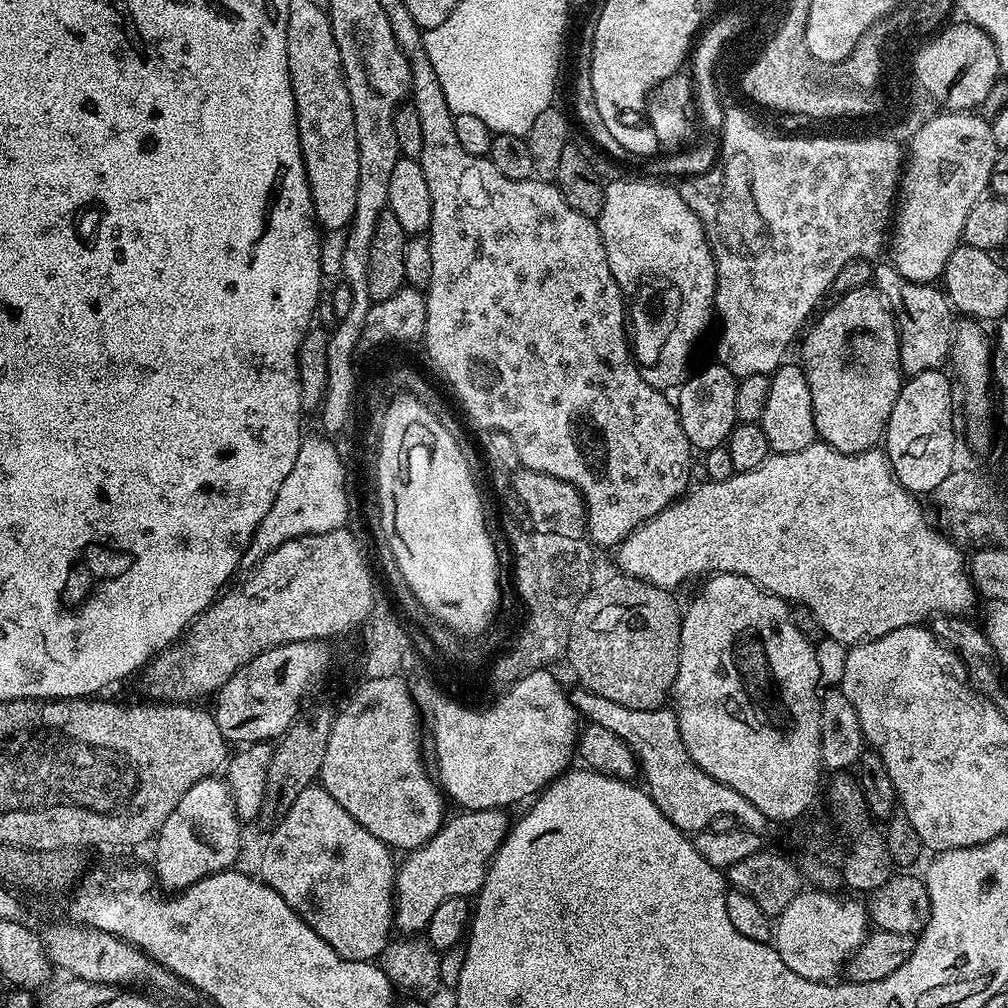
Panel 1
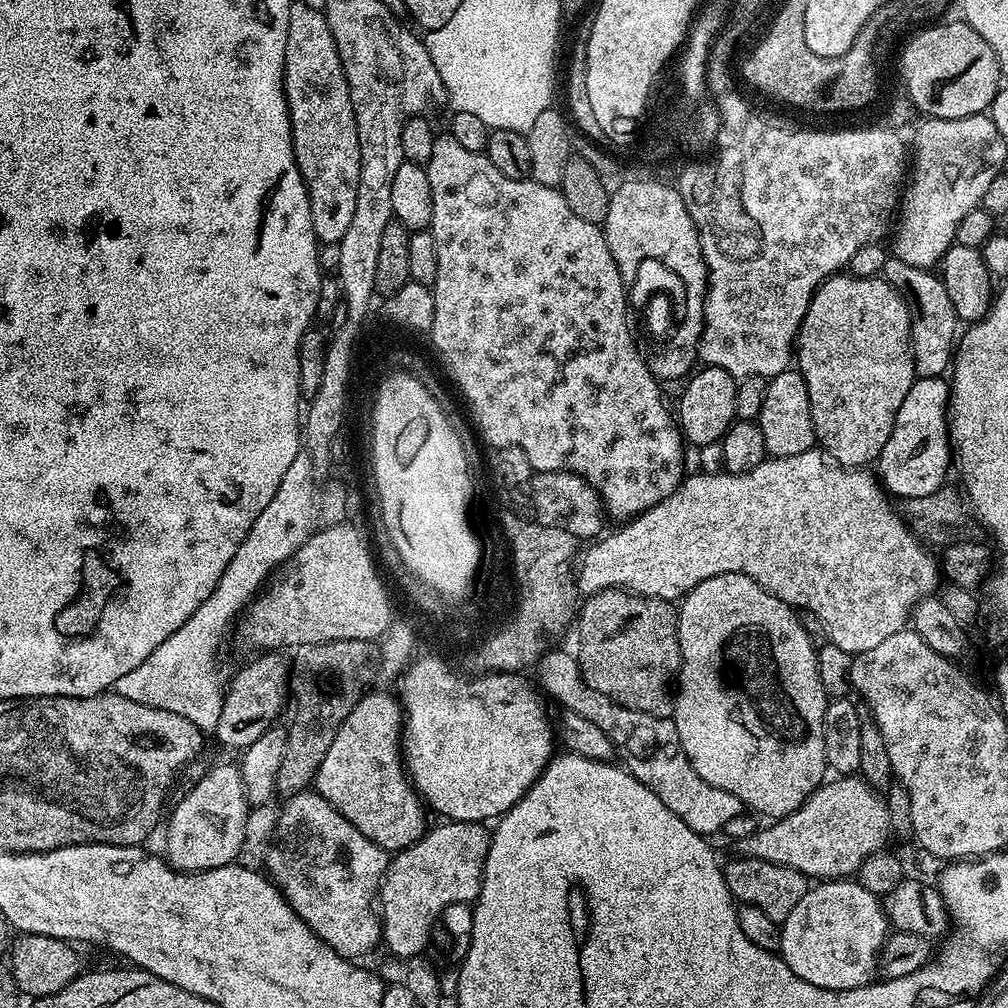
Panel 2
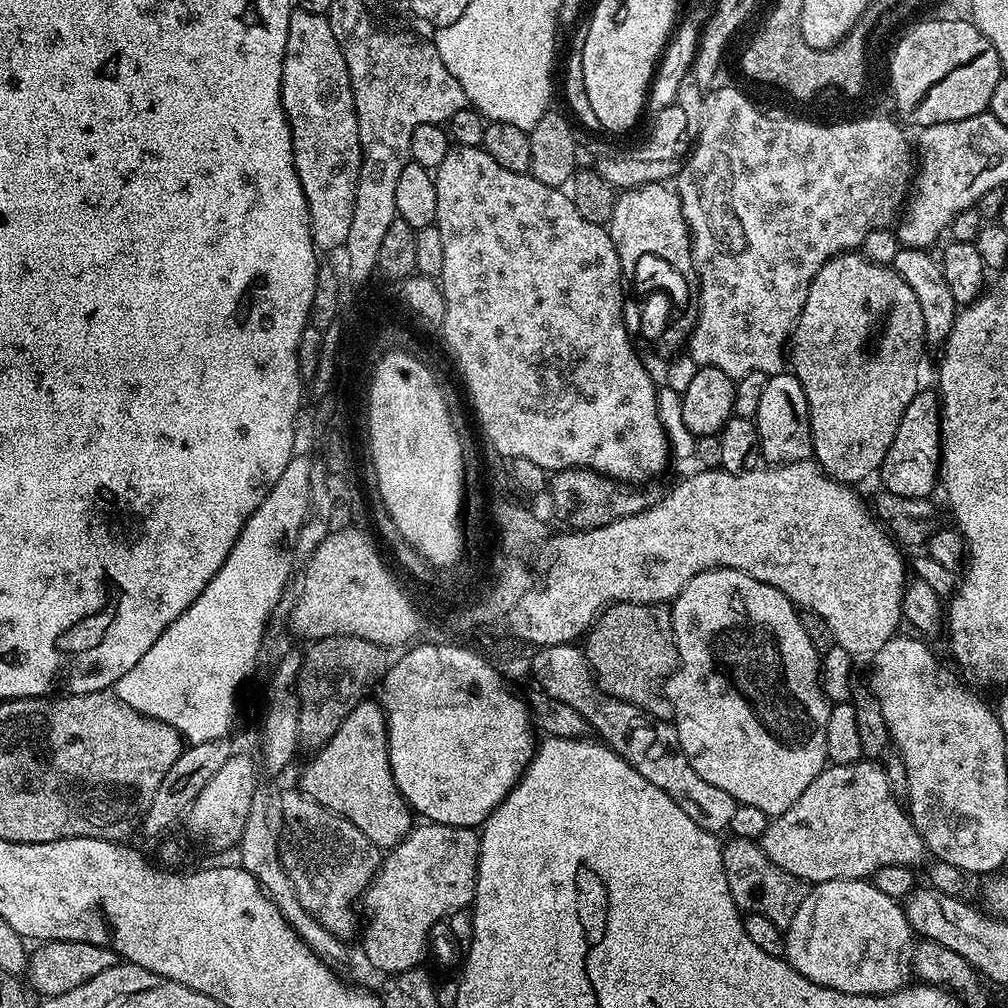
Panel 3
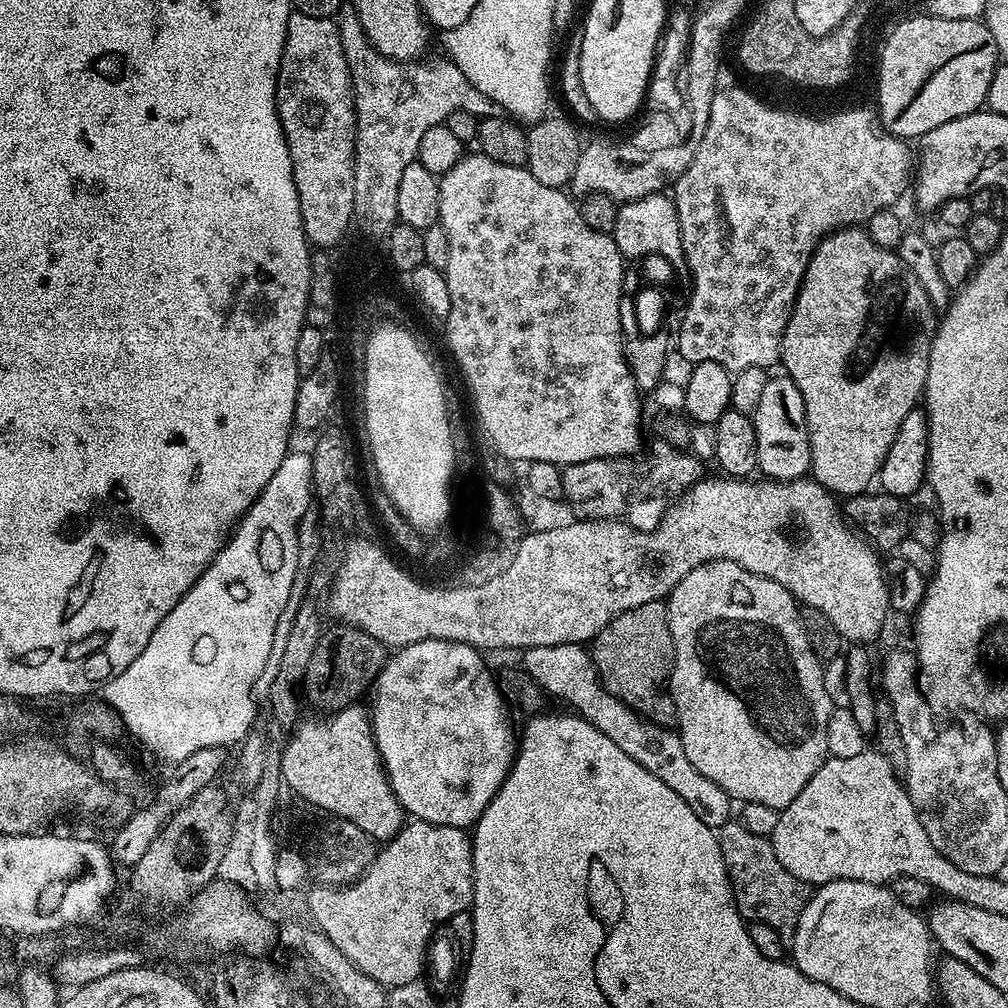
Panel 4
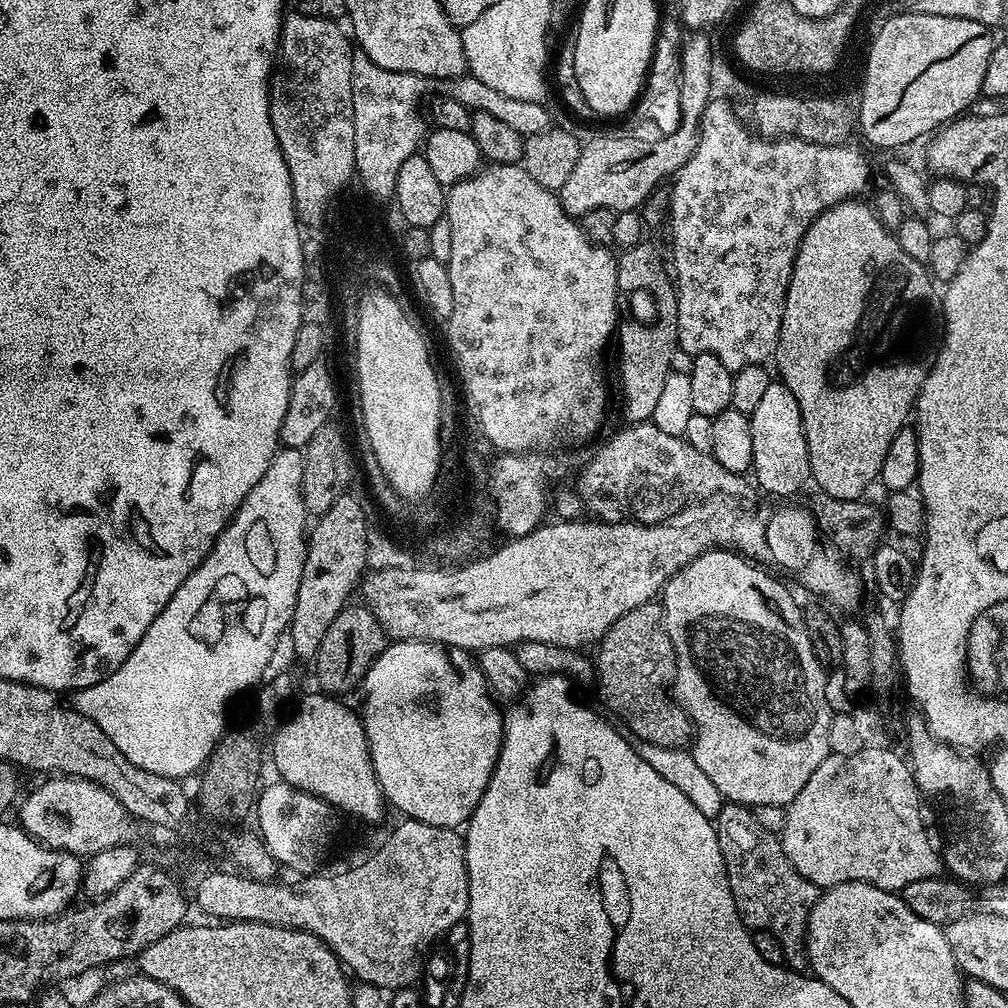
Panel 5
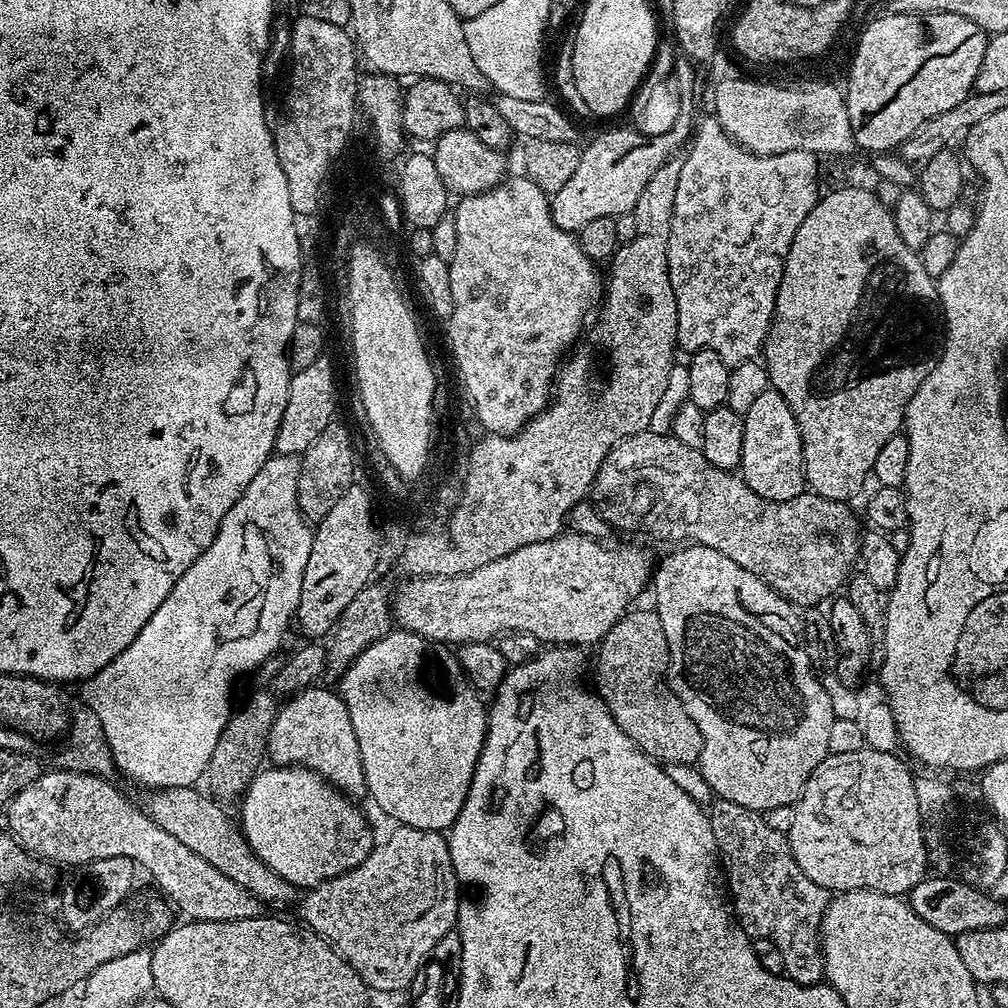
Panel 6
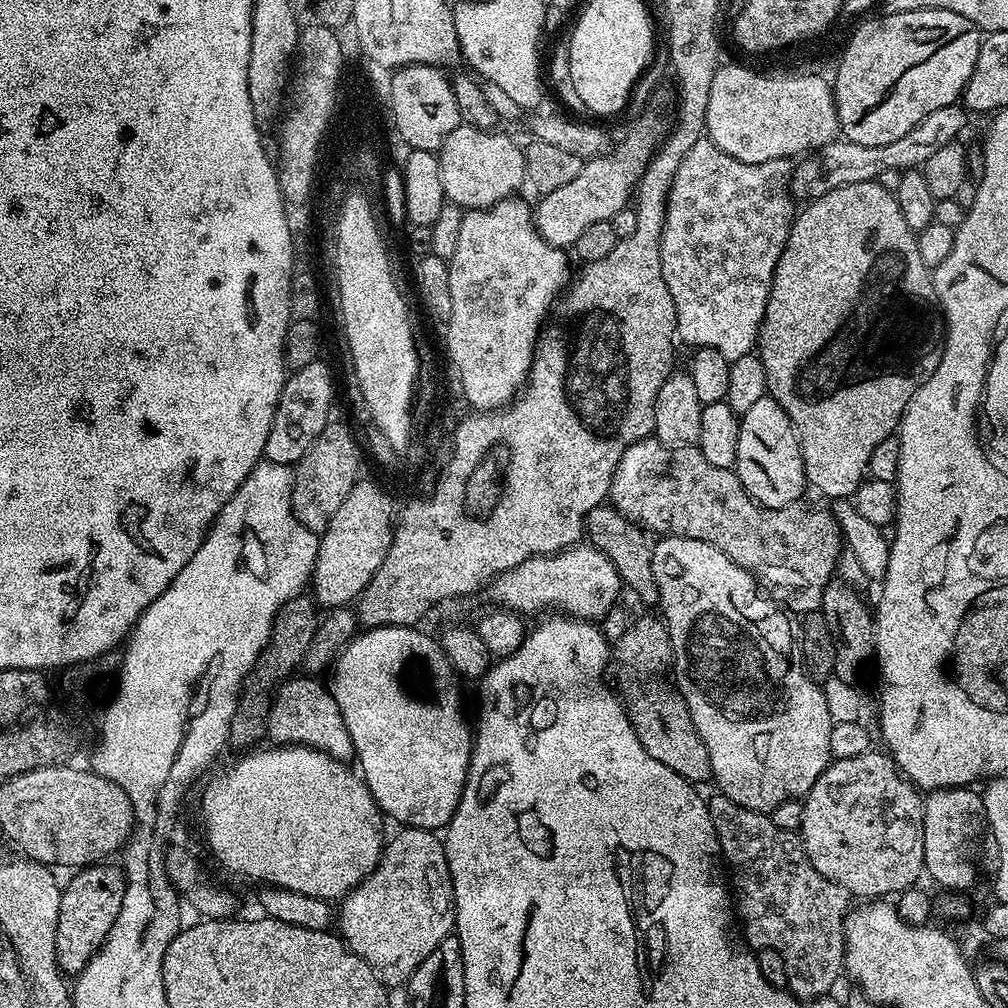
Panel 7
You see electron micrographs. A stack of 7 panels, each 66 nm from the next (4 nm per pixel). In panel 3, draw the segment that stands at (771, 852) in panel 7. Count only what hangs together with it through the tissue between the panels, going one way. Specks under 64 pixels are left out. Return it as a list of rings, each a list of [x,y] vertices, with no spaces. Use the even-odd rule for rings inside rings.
[[[732,836],[723,841],[720,853],[730,894],[741,913],[762,914],[762,918],[770,918],[774,926],[787,930],[794,914],[798,914],[798,906],[804,901],[805,881],[782,870],[782,866],[774,866],[755,840]]]

